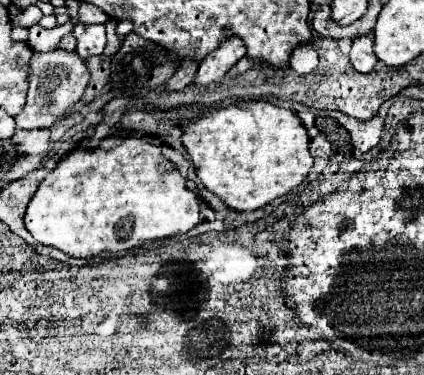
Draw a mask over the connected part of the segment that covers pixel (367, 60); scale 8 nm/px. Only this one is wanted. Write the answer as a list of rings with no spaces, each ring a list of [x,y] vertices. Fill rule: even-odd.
[[[362,34],[352,40],[350,50],[350,62],[358,72],[372,72],[376,66],[376,56],[372,50],[372,38],[368,34]]]

